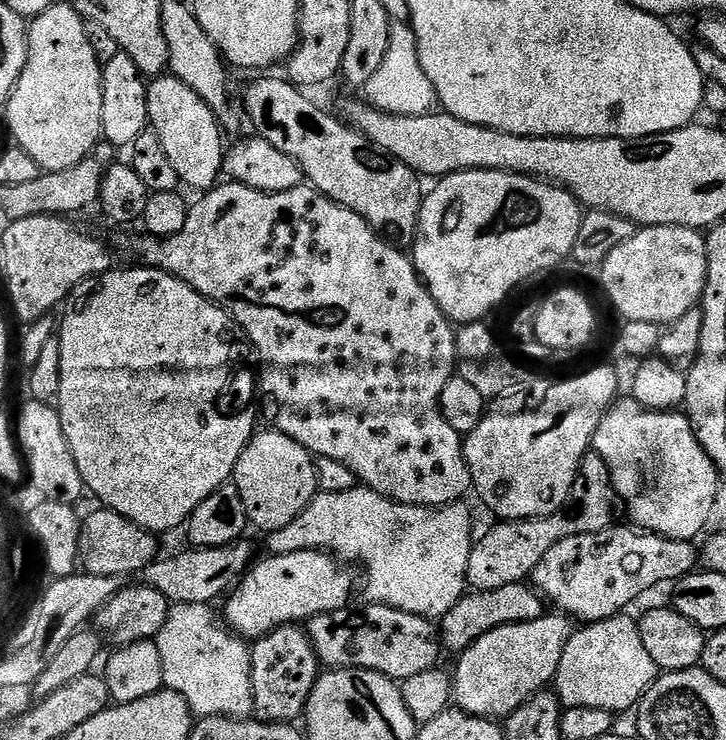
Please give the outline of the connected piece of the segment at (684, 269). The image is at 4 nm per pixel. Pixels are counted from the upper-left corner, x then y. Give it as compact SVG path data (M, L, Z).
M677 224L641 227L630 242L622 242L622 246L610 250L604 263L599 265L598 272L609 302L624 315L625 321L654 322L667 326L700 303L702 286L706 286L706 239L697 229L683 228Z

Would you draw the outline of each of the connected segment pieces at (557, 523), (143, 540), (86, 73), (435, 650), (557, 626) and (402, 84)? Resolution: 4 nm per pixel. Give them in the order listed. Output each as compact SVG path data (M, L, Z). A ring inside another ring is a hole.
M589 450L582 458L580 475L574 482L572 494L563 510L552 516L544 516L541 520L496 522L481 540L479 537L473 543L468 563L468 588L477 592L489 592L502 590L502 586L525 583L538 562L546 558L546 550L550 550L550 546L558 546L558 542L571 536L598 534L613 527L616 508L618 512L610 470L595 450Z
M97 507L97 512L85 515L82 520L82 568L95 576L135 577L143 568L148 568L158 558L157 537L122 518L122 514L109 508Z
M57 2L28 25L28 61L8 99L8 128L15 143L45 173L70 170L102 140L102 65L86 38L86 21L71 3Z
M365 603L363 607L357 612L352 612L353 610L348 608L339 608L336 612L323 612L307 621L308 637L314 646L316 657L325 669L365 668L389 676L391 680L403 682L414 678L414 674L422 674L439 665L442 636L433 621L414 614L406 614L402 610L391 608L385 604Z
M546 614L534 622L498 627L484 634L457 659L456 672L452 674L452 696L457 707L488 719L511 716L555 679L562 650L573 631L573 621L567 615Z
M393 23L390 30L390 46L386 46L386 58L382 58L382 66L378 66L374 78L370 78L366 92L367 103L371 107L395 116L427 116L437 107L434 86L430 86L430 78L426 78L422 62L418 62L418 42L411 23Z

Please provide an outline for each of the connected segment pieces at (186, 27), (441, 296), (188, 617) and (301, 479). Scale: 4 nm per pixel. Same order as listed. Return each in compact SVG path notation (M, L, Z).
M165 6L162 10L162 34L166 38L168 47L168 72L182 82L186 82L186 86L190 86L190 90L194 90L194 94L198 94L198 98L202 98L202 102L206 102L206 106L210 106L210 110L220 121L225 133L231 134L231 132L238 131L240 120L242 124L242 112L237 105L236 109L228 101L229 65L214 46L214 42L210 42L206 30L202 30L191 7L171 8L171 6Z
M486 170L451 172L448 176L439 177L433 184L436 185L432 189L430 187L427 189L420 207L420 221L416 227L416 238L410 256L415 263L416 271L420 273L421 280L428 287L429 294L434 298L434 302L438 302L438 306L453 325L463 326L483 321L484 315L494 311L523 280L528 280L531 276L546 271L547 268L556 268L564 259L569 259L572 256L572 247L578 238L582 219L582 205L560 185L547 180L537 180L534 176L519 176L513 172L487 172Z
M186 602L168 609L162 630L154 637L162 657L164 688L182 694L193 717L253 715L252 649L235 632L229 630L212 604Z
M275 430L257 431L236 463L232 480L246 506L246 518L253 529L261 528L264 534L290 526L302 510L316 497L316 462L294 438Z

